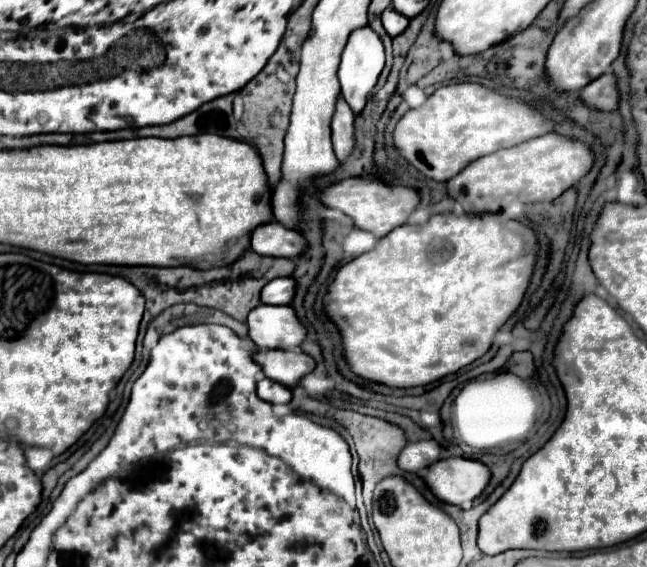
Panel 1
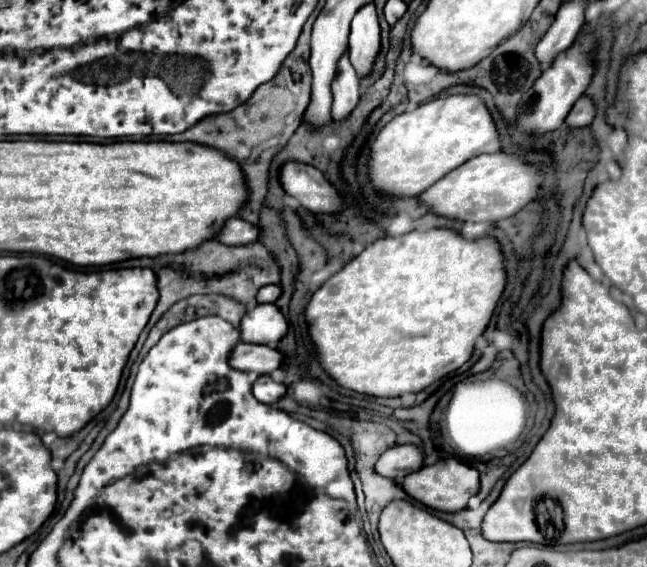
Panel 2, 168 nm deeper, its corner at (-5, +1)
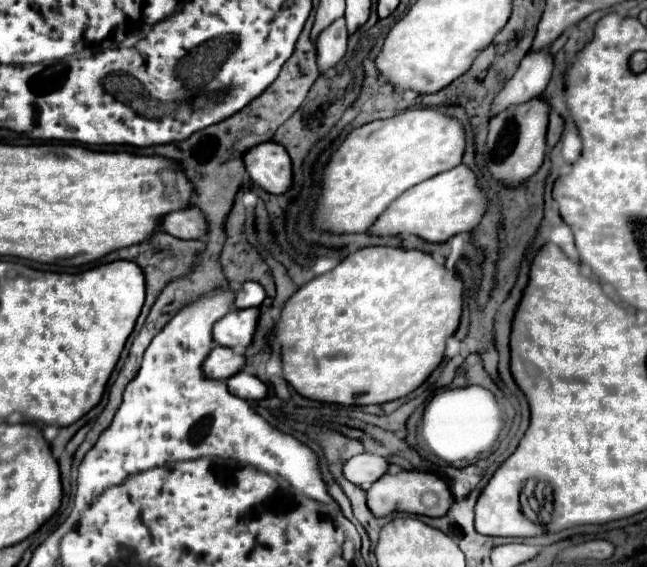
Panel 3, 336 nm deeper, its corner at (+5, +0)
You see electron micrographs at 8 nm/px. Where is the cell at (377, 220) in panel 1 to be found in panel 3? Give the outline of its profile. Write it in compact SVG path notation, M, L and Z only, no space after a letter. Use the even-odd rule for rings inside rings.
M266 141L244 155L250 179L268 193L280 195L292 187L292 163L280 143Z

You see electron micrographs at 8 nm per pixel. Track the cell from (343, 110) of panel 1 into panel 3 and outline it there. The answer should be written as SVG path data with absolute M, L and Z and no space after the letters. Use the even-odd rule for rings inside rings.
M344 17L336 19L330 27L326 27L318 35L316 47L318 47L318 65L320 65L320 71L334 69L334 65L346 53L346 41L348 41L348 29L346 29L346 19Z

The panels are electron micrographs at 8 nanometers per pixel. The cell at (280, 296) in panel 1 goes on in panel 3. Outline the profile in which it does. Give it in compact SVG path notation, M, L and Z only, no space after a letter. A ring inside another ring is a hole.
M246 281L242 287L236 291L236 301L234 305L238 309L248 309L248 307L260 307L262 301L266 299L266 291L260 283L256 281Z

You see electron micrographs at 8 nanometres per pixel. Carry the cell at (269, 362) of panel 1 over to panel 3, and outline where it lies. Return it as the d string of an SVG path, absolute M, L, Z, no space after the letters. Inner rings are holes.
M214 347L204 359L204 377L206 379L228 379L238 373L244 365L244 355L234 353L232 349Z

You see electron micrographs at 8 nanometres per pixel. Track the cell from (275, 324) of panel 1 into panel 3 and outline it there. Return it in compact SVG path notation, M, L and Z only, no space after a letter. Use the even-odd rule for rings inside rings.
M234 309L214 325L212 339L222 347L246 349L252 343L256 321L258 309Z

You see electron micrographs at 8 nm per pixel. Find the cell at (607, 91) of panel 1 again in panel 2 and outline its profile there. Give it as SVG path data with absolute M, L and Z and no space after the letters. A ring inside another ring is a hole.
M582 96L576 100L576 104L572 106L570 114L566 116L566 124L572 128L580 128L580 126L588 126L592 124L596 116L596 104L590 96Z

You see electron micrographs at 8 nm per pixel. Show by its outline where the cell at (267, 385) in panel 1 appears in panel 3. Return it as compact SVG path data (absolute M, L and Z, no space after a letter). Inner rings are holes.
M238 371L228 379L228 391L246 401L256 401L266 397L266 385L248 371Z

